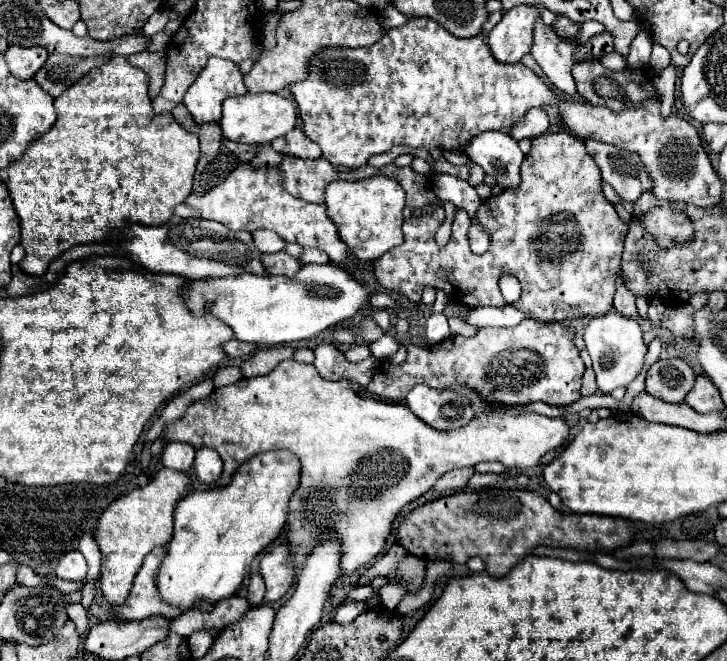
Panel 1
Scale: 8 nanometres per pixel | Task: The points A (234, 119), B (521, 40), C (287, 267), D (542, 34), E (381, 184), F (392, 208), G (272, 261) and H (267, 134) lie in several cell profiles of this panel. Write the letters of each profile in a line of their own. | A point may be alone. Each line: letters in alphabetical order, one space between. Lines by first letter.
A H
B
C G
D
E F

